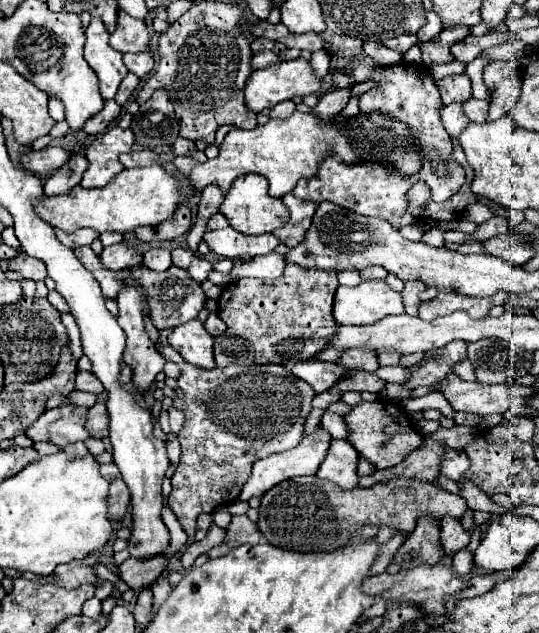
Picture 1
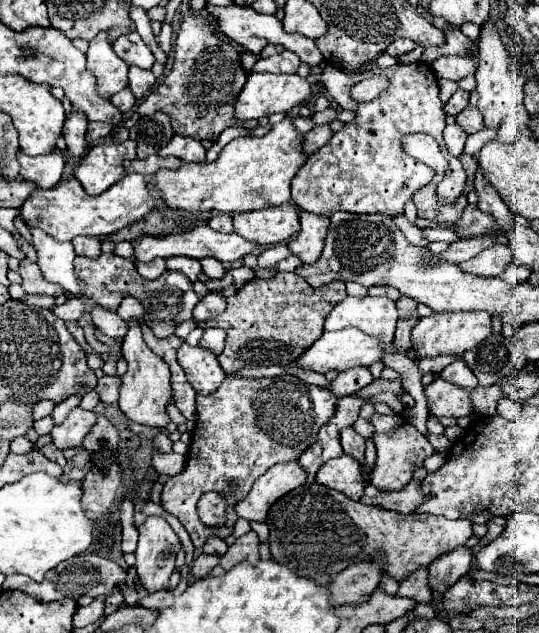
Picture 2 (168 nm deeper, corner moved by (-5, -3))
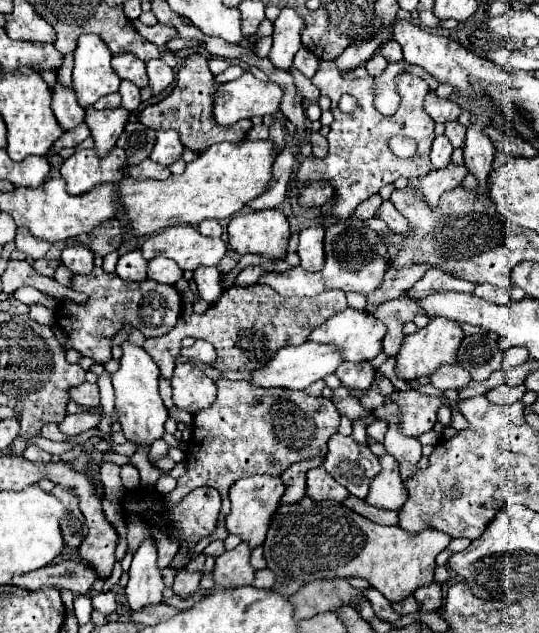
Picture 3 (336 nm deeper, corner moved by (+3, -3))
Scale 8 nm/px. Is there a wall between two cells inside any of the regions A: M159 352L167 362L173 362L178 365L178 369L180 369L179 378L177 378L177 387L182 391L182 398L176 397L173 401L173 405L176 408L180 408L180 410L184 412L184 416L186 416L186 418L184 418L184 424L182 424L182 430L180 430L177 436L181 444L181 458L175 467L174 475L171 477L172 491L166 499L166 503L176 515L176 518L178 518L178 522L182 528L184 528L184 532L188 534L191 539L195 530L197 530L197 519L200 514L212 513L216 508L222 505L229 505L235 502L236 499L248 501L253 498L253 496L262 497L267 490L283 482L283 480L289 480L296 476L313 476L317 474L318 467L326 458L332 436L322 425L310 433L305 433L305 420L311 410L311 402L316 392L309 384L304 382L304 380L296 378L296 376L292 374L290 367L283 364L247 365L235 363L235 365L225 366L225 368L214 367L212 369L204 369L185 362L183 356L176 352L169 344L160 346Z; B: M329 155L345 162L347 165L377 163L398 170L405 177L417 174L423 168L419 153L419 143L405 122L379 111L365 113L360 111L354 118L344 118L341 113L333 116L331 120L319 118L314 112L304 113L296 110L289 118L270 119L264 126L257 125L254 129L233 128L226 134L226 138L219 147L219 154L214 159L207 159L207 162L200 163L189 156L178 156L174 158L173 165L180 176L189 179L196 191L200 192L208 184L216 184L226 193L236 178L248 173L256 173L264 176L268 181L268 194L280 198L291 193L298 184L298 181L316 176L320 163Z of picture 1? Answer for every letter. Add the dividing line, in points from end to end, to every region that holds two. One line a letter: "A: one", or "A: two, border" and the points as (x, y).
A: two, border (304, 432), (294, 447), (261, 457), (251, 466), (247, 480), (241, 486), (239, 498)
B: one

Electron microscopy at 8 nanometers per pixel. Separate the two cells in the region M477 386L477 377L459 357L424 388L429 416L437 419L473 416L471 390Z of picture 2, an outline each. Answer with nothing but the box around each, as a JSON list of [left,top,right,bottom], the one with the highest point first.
[[439,357,478,390],[424,375,474,418]]

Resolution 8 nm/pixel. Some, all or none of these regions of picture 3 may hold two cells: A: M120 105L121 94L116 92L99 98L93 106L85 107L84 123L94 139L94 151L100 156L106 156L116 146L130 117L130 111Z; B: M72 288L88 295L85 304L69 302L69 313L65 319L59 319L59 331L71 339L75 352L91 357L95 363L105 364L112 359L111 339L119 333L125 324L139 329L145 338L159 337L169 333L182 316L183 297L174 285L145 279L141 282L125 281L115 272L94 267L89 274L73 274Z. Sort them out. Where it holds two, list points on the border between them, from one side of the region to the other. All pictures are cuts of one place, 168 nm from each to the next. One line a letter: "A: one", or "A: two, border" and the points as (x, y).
A: two, border (91, 106), (98, 109), (119, 107)
B: one

